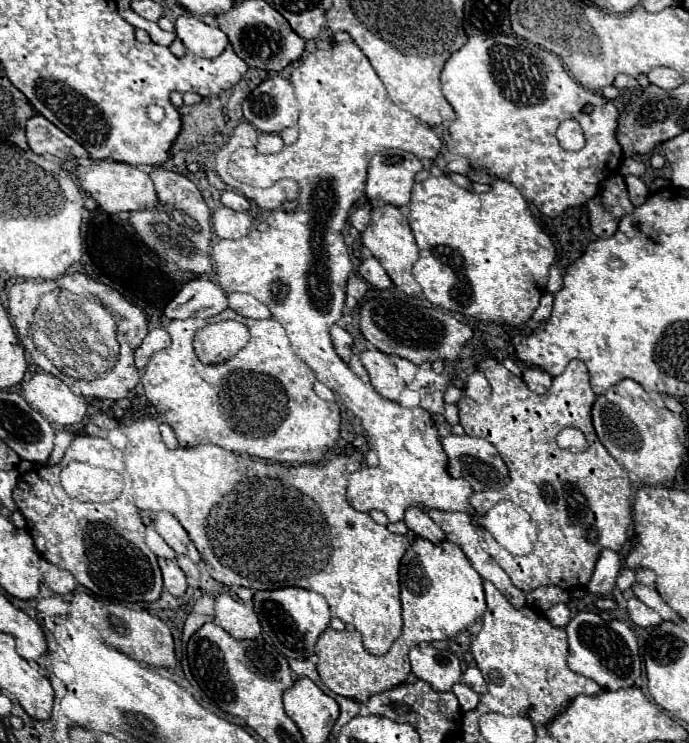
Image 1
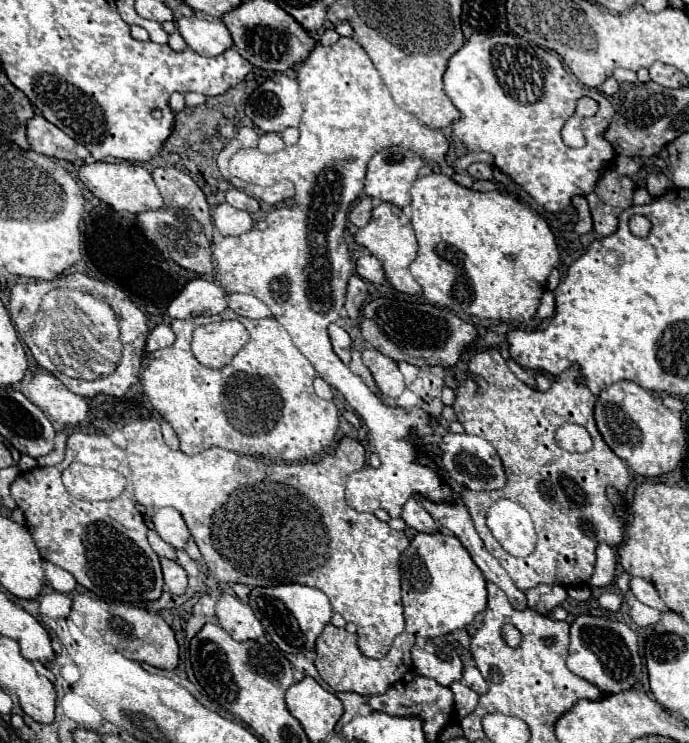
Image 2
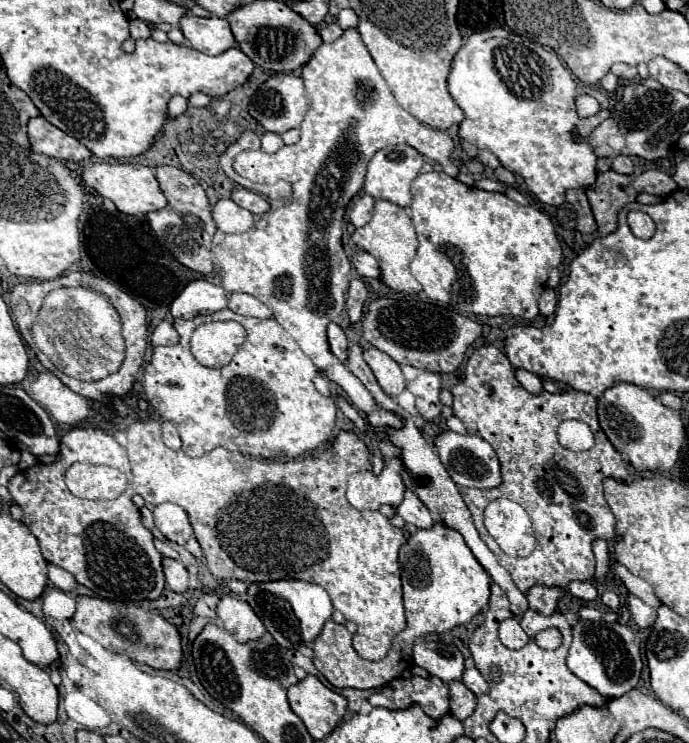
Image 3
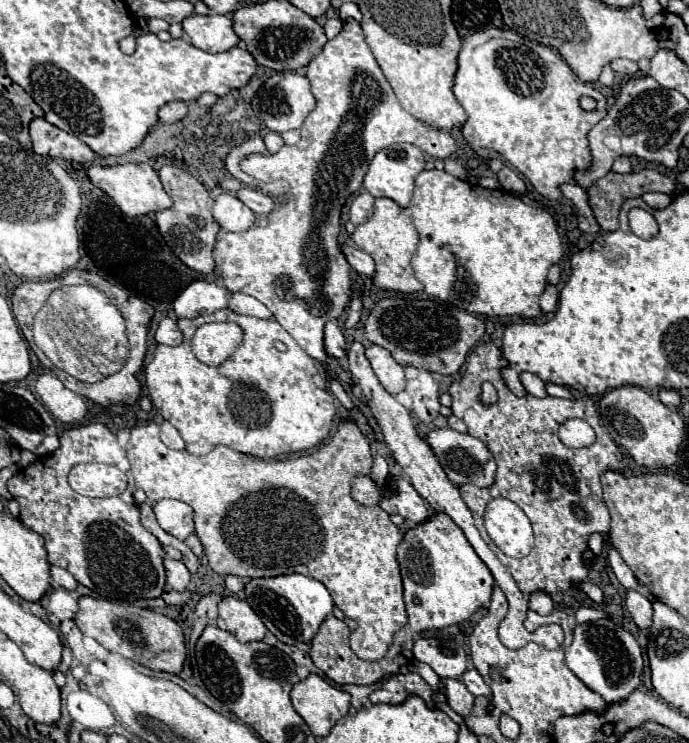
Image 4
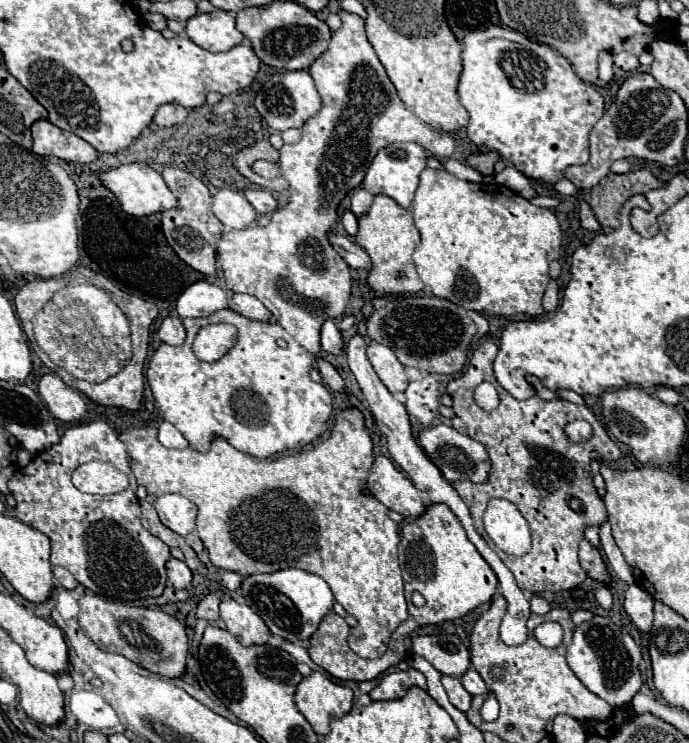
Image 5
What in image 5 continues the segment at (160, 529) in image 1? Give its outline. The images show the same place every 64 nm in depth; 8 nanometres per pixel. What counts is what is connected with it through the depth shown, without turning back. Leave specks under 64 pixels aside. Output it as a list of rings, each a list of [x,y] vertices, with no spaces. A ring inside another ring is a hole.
[[[162,494],[156,498],[154,508],[158,510],[162,524],[166,524],[176,534],[186,536],[194,530],[196,506],[188,498],[180,494]]]

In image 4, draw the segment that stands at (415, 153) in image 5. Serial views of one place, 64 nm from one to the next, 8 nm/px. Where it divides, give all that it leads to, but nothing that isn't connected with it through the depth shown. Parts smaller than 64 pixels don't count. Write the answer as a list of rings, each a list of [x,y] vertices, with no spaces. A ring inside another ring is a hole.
[[[392,144],[388,148],[380,150],[372,158],[368,172],[366,172],[366,182],[362,186],[366,186],[366,190],[372,196],[392,198],[396,204],[406,208],[410,204],[410,198],[414,192],[414,178],[424,170],[424,164],[426,164],[426,156],[418,146],[414,146],[414,144]]]

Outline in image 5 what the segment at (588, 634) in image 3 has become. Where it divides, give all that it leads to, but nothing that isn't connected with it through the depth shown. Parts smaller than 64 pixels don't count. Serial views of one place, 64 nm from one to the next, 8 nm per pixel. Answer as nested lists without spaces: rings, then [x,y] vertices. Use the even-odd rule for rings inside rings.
[[[594,616],[588,622],[582,622],[574,630],[572,644],[566,650],[566,660],[578,680],[596,696],[606,700],[614,710],[626,708],[632,702],[632,696],[642,686],[642,676],[638,664],[642,660],[640,648],[630,634],[622,632],[610,618]]]

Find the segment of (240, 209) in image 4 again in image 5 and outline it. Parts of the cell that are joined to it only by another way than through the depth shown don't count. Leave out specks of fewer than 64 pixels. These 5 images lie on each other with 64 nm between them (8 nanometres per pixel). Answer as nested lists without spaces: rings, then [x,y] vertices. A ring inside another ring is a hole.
[[[222,188],[212,200],[212,212],[226,226],[226,230],[242,230],[256,222],[256,210],[248,200],[244,200],[244,192]]]

